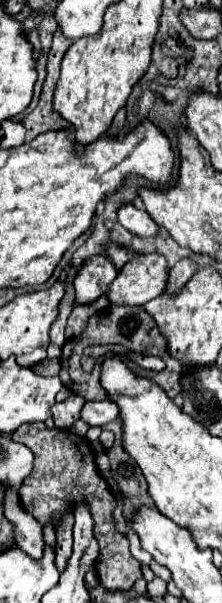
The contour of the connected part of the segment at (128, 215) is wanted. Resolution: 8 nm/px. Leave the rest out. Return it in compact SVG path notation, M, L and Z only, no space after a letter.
M133 204L119 208L119 222L139 238L149 238L159 234L159 226L149 218L149 214Z

